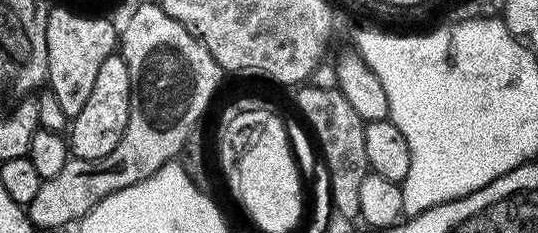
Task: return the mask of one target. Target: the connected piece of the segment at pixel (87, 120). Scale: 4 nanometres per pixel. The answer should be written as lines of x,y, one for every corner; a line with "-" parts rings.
112,54
105,58
97,74
93,91
85,101
81,114
77,114
69,124
69,152
74,159
92,160
105,158
121,142
121,134
125,134
125,126
129,122
131,109
131,79
129,66
122,55

